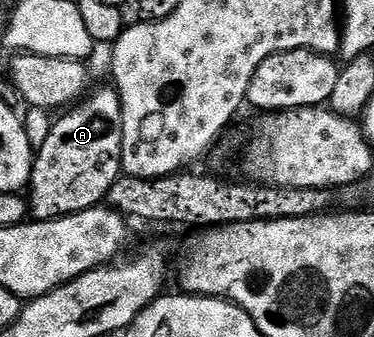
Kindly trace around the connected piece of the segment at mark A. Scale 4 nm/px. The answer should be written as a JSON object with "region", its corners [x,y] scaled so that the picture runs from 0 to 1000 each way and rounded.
{"region":[[[289,252],[206,303],[171,347],[155,350],[110,430],[99,433],[75,552],[75,632],[96,656],[136,656],[265,611],[283,588],[299,543],[326,519],[329,341],[326,300],[313,267]]]}

